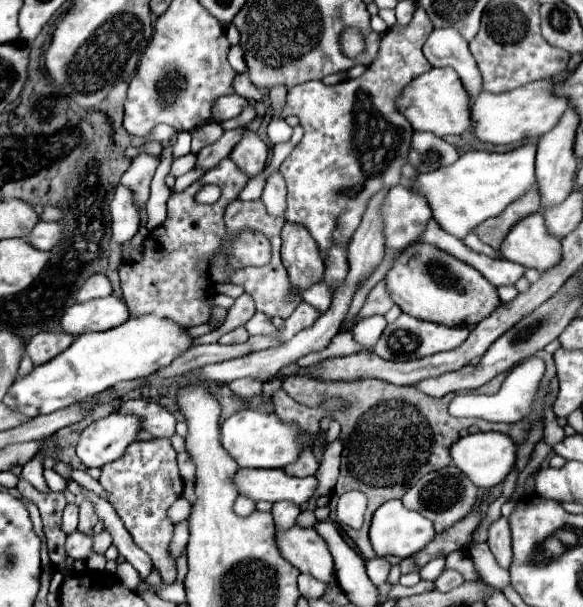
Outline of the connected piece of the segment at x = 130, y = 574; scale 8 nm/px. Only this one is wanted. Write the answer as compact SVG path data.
M119 563L119 567L117 567L117 581L121 581L121 585L125 585L127 589L131 589L131 591L135 591L135 587L139 585L139 573L137 573L137 569L131 565L131 563Z

